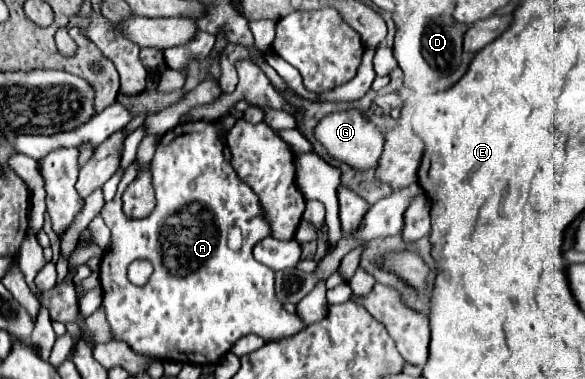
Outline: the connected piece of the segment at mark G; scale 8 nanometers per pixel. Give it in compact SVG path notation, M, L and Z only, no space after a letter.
M358 108L334 112L334 114L328 114L326 118L322 118L314 128L314 138L326 148L326 152L332 158L348 164L354 170L368 170L372 166L376 166L376 162L382 154L382 146L384 146L384 136L382 136L380 128L376 124L372 124L366 118L366 114Z

